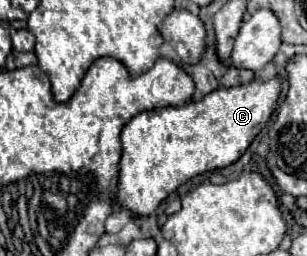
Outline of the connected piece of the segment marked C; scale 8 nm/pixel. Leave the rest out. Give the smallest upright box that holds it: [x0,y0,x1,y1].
[116,79,278,217]

